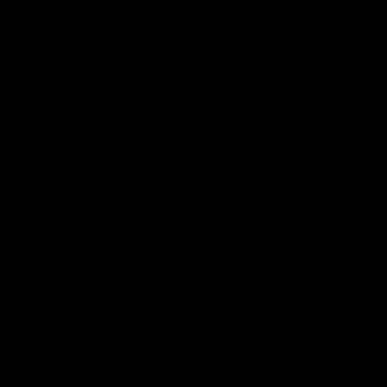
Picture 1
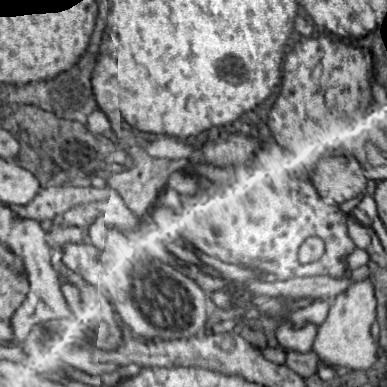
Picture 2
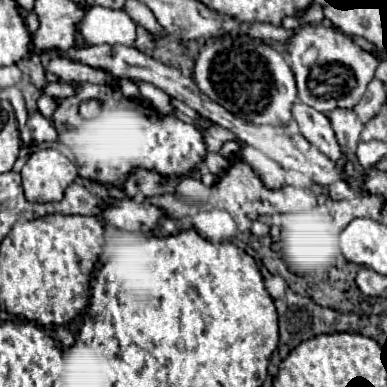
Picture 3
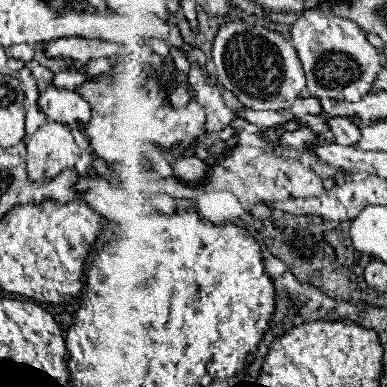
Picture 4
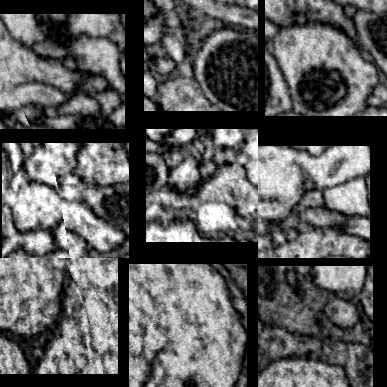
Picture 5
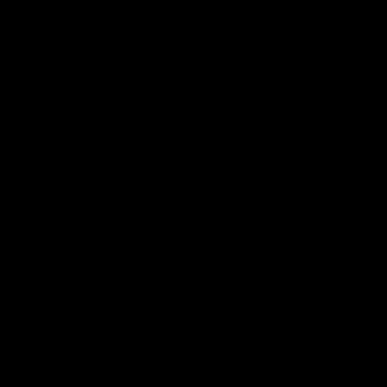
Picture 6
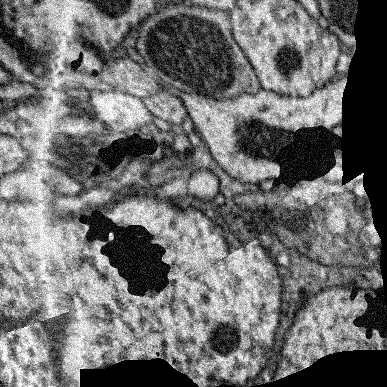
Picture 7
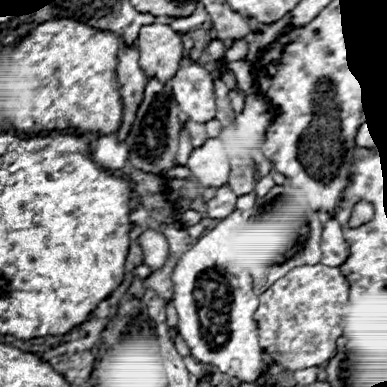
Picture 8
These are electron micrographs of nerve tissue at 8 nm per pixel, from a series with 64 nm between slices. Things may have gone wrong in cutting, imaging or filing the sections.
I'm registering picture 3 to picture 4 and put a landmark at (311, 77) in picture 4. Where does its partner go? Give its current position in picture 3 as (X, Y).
(304, 89)

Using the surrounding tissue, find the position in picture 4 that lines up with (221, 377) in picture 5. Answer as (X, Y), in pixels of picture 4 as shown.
(249, 332)

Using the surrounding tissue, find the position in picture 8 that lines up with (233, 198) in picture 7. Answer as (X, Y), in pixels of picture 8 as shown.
(149, 288)

